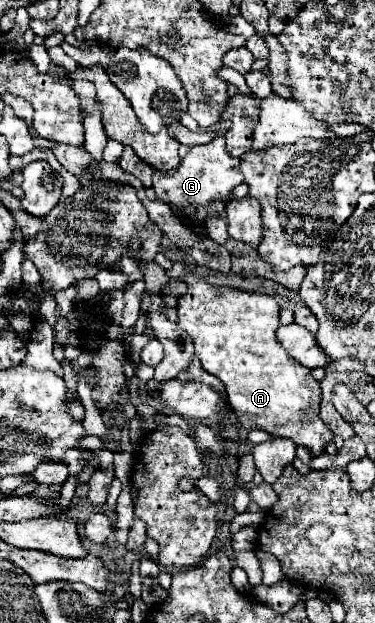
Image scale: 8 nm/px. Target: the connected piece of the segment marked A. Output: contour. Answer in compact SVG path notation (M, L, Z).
M174 263L168 271L168 277L182 279L188 285L188 293L178 299L178 325L190 335L194 341L196 357L202 367L218 377L228 393L230 407L238 415L240 423L246 429L264 429L278 437L288 437L296 445L304 445L312 451L312 455L324 453L324 445L332 441L332 431L320 419L320 381L312 377L310 369L292 359L286 349L280 345L276 331L280 327L280 305L272 295L240 291L234 287L216 287L208 281L196 277L188 271L186 263Z

